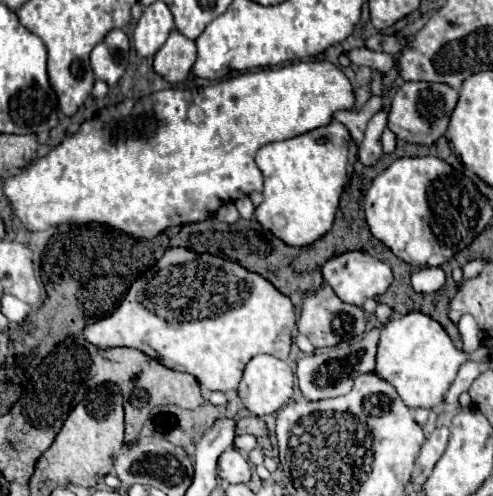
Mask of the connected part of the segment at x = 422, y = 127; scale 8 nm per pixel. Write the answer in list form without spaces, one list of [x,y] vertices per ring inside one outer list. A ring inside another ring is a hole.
[[[405,82],[391,102],[389,112],[389,130],[409,144],[423,144],[431,146],[437,138],[441,138],[447,132],[449,116],[457,104],[459,92],[453,90],[447,84],[435,84],[435,82]]]

